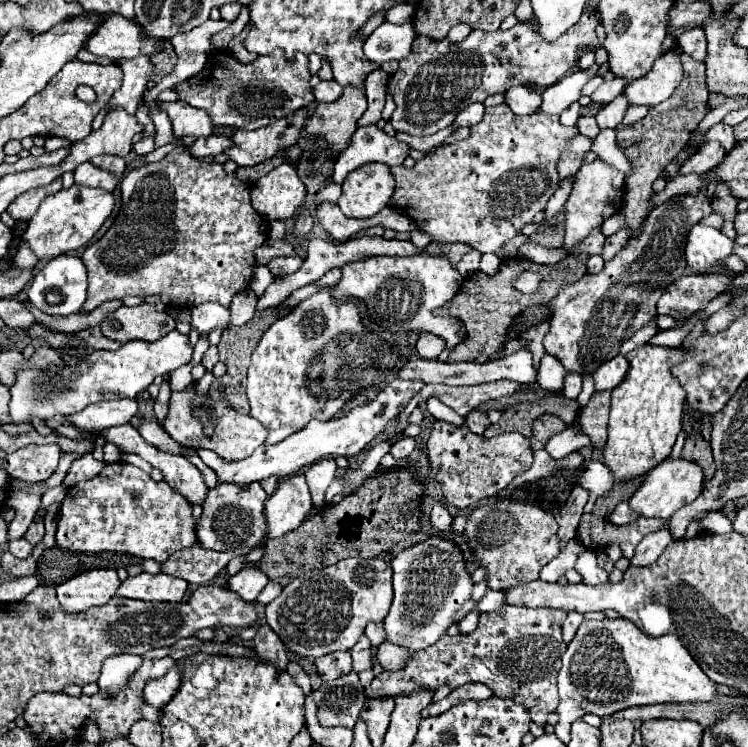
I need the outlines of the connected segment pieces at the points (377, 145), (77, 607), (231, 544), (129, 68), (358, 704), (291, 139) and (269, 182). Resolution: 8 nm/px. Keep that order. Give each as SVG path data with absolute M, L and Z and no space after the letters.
M362 126L354 132L350 146L334 164L332 182L342 184L346 174L368 162L384 162L388 166L400 166L408 156L410 146L384 134L376 126Z
M88 570L56 586L59 602L68 614L86 612L92 606L104 606L116 594L120 584L116 570Z
M218 484L214 490L208 492L202 506L202 518L196 530L200 544L216 552L258 546L266 534L264 502L266 502L266 492L262 490L260 484L250 484L246 490L234 484Z
M136 56L130 60L122 60L120 68L124 72L124 84L120 90L114 92L114 96L110 98L110 108L122 106L128 114L136 114L138 110L138 100L142 96L142 92L146 90L148 84L148 76L154 70L154 64L150 62L148 56Z
M356 672L324 682L318 690L312 692L312 698L318 706L318 720L322 726L346 726L346 728L354 728L358 712L366 702L364 688Z
M302 108L264 128L252 132L238 130L232 136L234 146L228 148L224 154L238 166L256 166L264 160L270 160L276 152L286 150L298 142L306 116L308 110Z
M280 164L253 184L250 194L252 207L261 217L288 220L304 204L306 188L292 164Z

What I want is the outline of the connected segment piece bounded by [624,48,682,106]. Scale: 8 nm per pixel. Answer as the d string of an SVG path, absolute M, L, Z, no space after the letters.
M678 48L664 52L644 78L638 78L626 86L624 94L628 96L628 100L632 104L646 106L656 106L668 100L676 90L678 82L682 80L682 62L678 56L680 56Z

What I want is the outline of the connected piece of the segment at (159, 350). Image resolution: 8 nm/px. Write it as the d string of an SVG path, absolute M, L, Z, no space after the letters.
M172 330L156 342L132 340L128 344L122 344L116 352L96 350L78 366L66 366L60 370L26 368L18 374L16 384L10 388L10 416L16 424L30 422L30 418L34 416L50 420L56 414L70 416L84 410L88 404L96 404L102 400L138 398L138 394L146 390L156 376L166 376L172 370L188 364L192 360L192 350L194 346L190 344L188 336Z

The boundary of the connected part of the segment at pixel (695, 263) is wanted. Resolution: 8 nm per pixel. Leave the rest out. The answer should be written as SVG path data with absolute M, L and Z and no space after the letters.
M696 224L688 232L686 262L688 262L688 266L698 268L698 272L712 270L712 266L718 260L730 256L730 252L732 252L732 240L726 238L716 228Z

